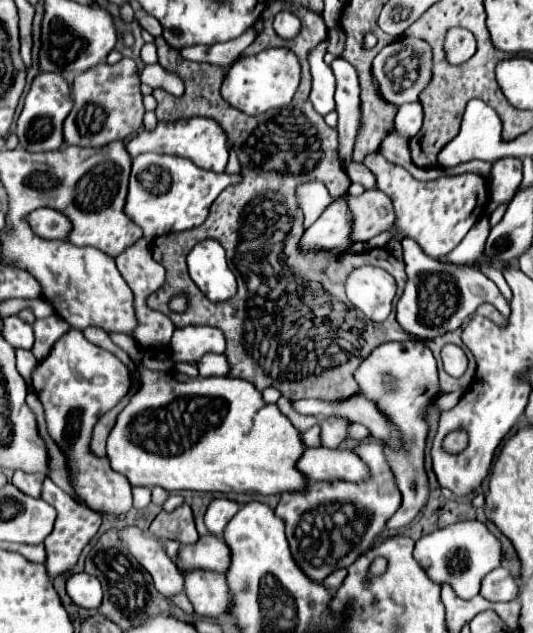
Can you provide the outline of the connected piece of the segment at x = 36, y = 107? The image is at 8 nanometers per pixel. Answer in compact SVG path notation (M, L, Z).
M44 72L38 74L32 82L32 88L26 96L24 108L18 116L16 122L16 134L20 140L20 148L28 152L50 152L58 150L64 146L64 134L62 134L62 124L66 116L72 110L72 98L70 98L70 88L66 80L62 80L62 74L58 72Z

